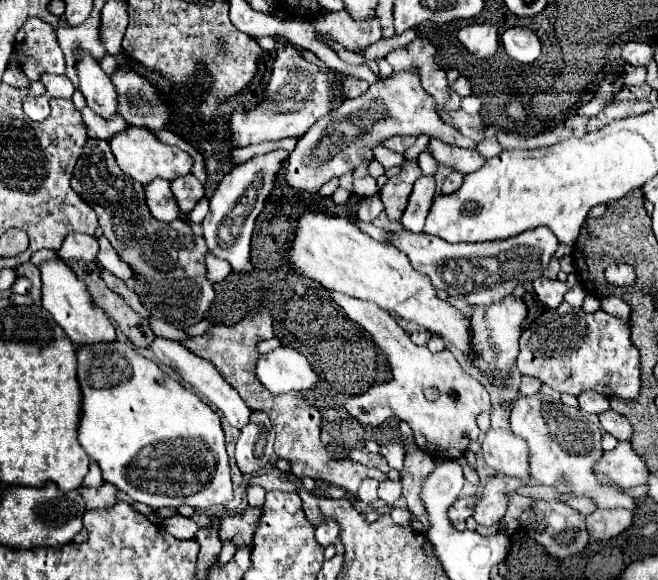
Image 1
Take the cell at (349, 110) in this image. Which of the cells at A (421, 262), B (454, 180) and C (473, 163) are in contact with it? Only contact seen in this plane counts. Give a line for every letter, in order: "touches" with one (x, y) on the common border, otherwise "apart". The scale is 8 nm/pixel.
A: apart
B: apart
C: touches (451, 143)

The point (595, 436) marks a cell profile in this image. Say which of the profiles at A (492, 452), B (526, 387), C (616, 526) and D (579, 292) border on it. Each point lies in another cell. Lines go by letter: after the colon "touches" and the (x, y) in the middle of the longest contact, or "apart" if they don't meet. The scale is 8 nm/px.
A: touches (527, 448)
B: touches (530, 394)
C: touches (615, 507)
D: apart

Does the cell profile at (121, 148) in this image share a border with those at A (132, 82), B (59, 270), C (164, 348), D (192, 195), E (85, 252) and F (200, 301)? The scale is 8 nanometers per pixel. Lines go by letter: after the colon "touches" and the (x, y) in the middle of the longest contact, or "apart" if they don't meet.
A: touches (143, 126)
B: apart
C: apart
D: touches (180, 176)
E: apart
F: touches (121, 168)

